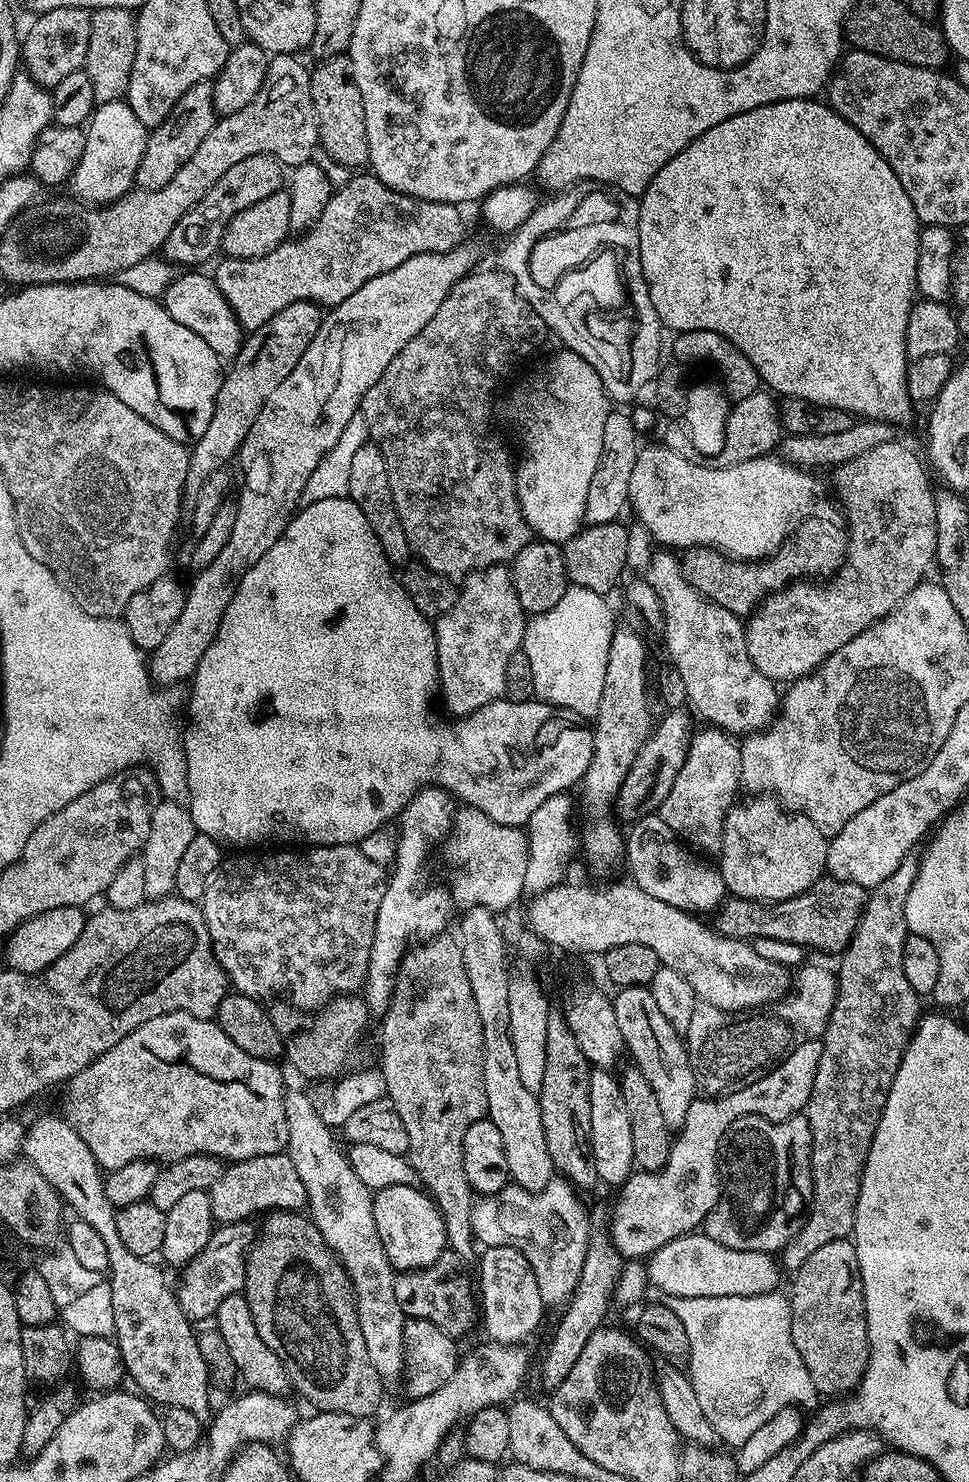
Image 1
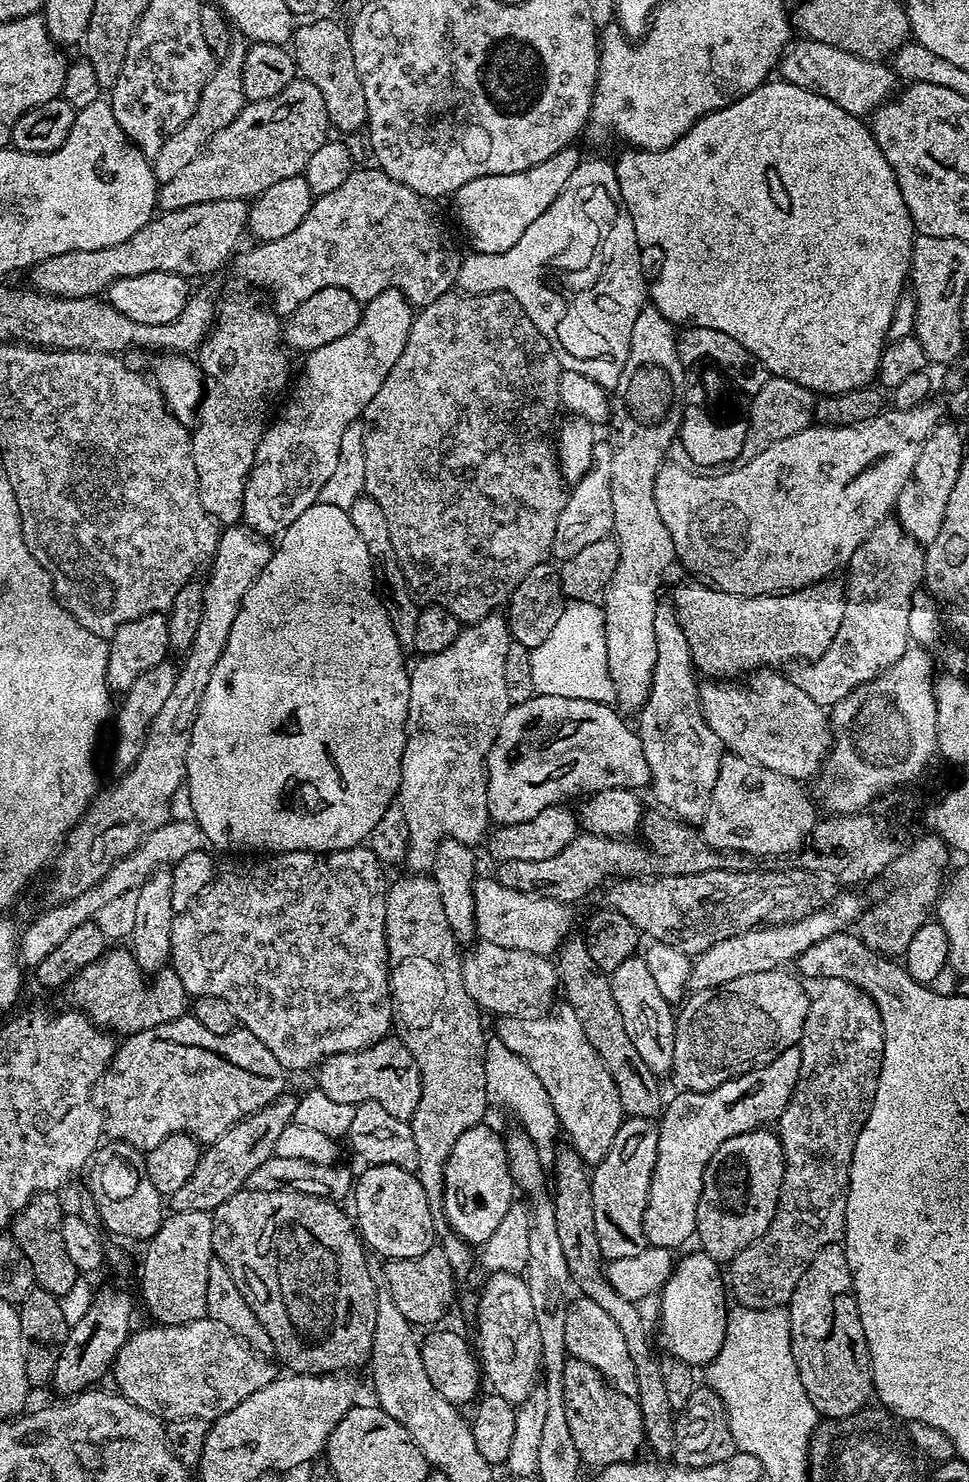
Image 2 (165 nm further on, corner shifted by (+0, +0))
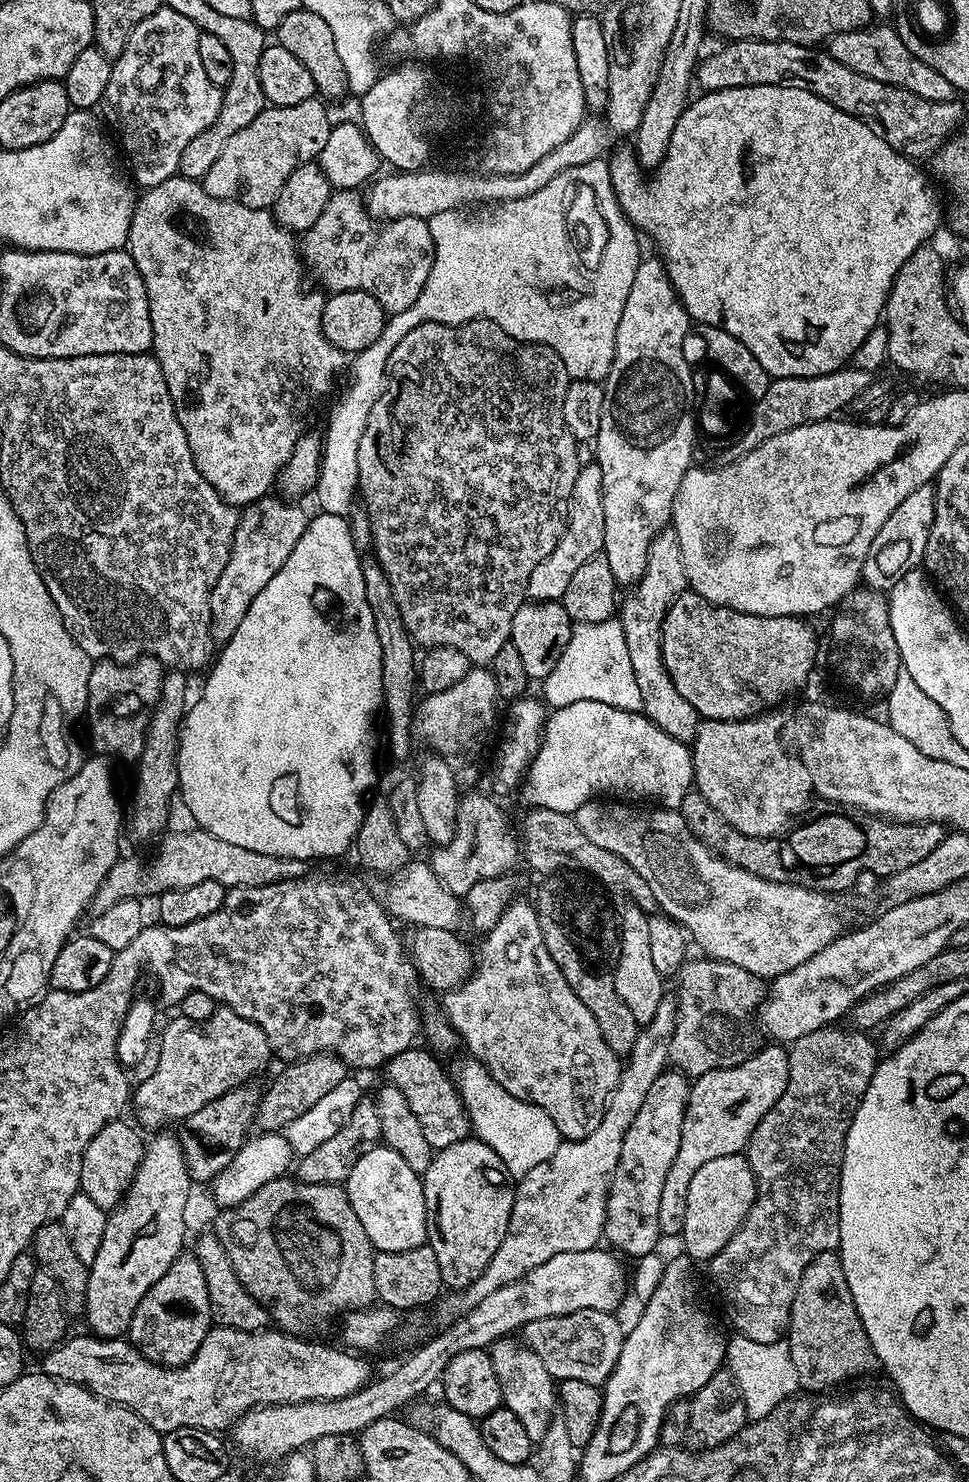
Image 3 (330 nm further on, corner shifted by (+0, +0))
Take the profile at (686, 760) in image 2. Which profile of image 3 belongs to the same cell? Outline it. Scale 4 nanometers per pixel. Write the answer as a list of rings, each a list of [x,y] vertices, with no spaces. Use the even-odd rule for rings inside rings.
[[[672,527],[659,532],[650,542],[650,554],[646,558],[646,570],[638,583],[631,585],[628,592],[623,593],[618,604],[618,619],[622,626],[622,634],[626,634],[626,650],[630,654],[630,666],[634,670],[634,678],[638,682],[638,691],[642,694],[642,711],[654,726],[658,726],[670,734],[670,738],[678,738],[691,742],[696,738],[696,727],[702,717],[696,712],[678,690],[674,690],[674,682],[664,665],[662,658],[662,622],[666,618],[666,610],[670,610],[677,598],[688,588],[686,566],[682,566],[682,546],[678,546],[678,538]]]

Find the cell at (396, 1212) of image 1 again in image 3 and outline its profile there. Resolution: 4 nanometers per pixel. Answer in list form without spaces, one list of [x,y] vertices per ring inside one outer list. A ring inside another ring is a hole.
[[[377,1146],[366,1150],[354,1170],[350,1170],[346,1181],[346,1191],[366,1238],[370,1238],[376,1252],[401,1252],[414,1250],[428,1243],[428,1223],[426,1222],[426,1198],[421,1173],[410,1170],[406,1161],[394,1150]]]

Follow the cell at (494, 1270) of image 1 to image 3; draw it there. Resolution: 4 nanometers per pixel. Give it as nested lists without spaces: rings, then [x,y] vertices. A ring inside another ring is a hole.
[[[516,1338],[494,1341],[490,1345],[490,1355],[494,1374],[498,1374],[503,1407],[514,1410],[514,1414],[518,1414],[518,1422],[522,1422],[526,1434],[530,1434],[532,1441],[540,1441],[542,1434],[550,1430],[550,1422],[558,1412],[558,1388],[546,1370],[546,1366],[542,1366],[542,1358],[538,1358],[538,1354],[531,1352]]]

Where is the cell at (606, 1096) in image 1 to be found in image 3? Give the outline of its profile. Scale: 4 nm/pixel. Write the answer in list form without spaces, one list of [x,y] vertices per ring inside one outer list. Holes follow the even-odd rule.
[[[513,899],[506,911],[498,918],[498,922],[483,937],[484,945],[481,946],[480,952],[478,948],[478,959],[475,961],[472,975],[461,982],[457,988],[451,988],[450,991],[443,993],[444,1012],[442,1012],[442,1016],[455,1030],[459,1043],[468,1047],[467,1055],[471,1059],[477,1060],[482,1066],[486,1066],[486,1070],[494,1078],[494,1082],[498,1082],[502,1086],[502,1090],[514,1094],[514,1098],[522,1098],[526,1102],[546,1110],[546,1114],[550,1114],[550,1118],[554,1118],[554,1126],[558,1126],[564,1140],[586,1138],[586,1134],[598,1130],[598,1122],[602,1122],[602,1114],[606,1110],[610,1094],[620,1080],[622,1060],[614,1050],[610,1050],[610,1046],[606,1046],[606,1038],[602,1038],[602,1030],[598,1030],[598,1022],[594,1022],[594,1014],[590,1014],[590,1010],[586,1010],[581,998],[578,998],[574,990],[567,985],[566,978],[562,976],[562,971],[558,968],[558,963],[550,958],[549,951],[542,942],[541,927],[538,926],[538,914],[535,907],[529,901],[527,904],[526,901],[520,899]]]

